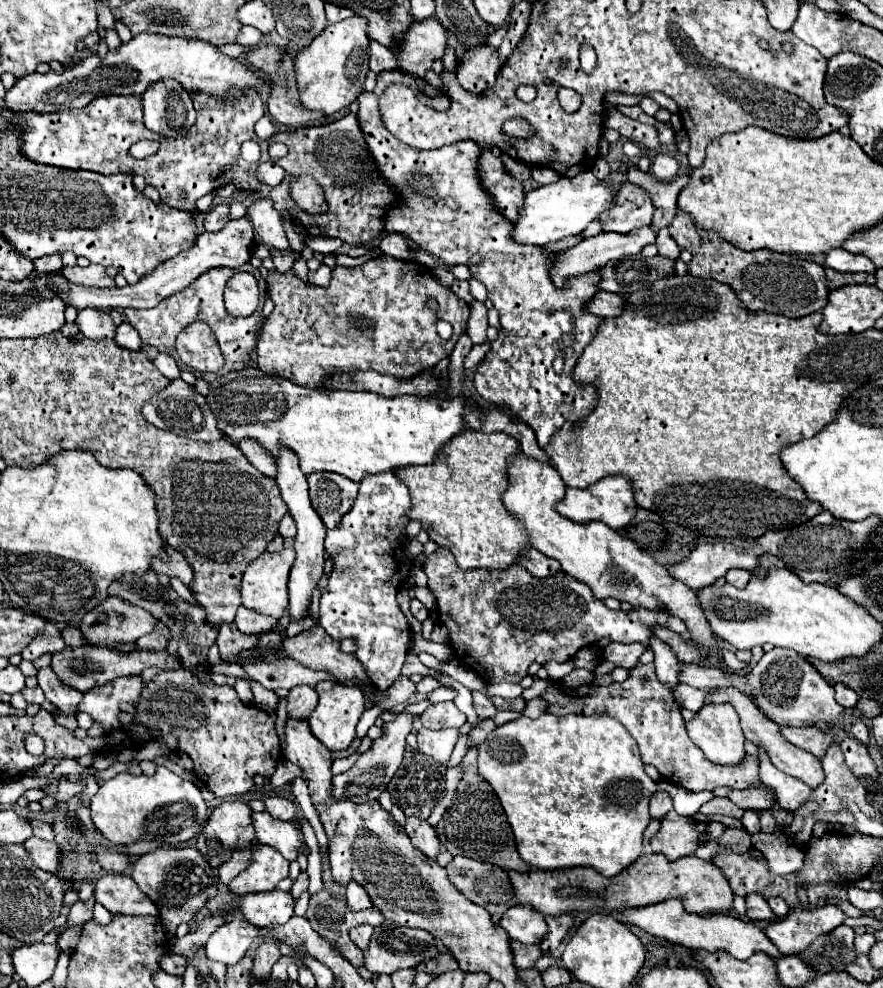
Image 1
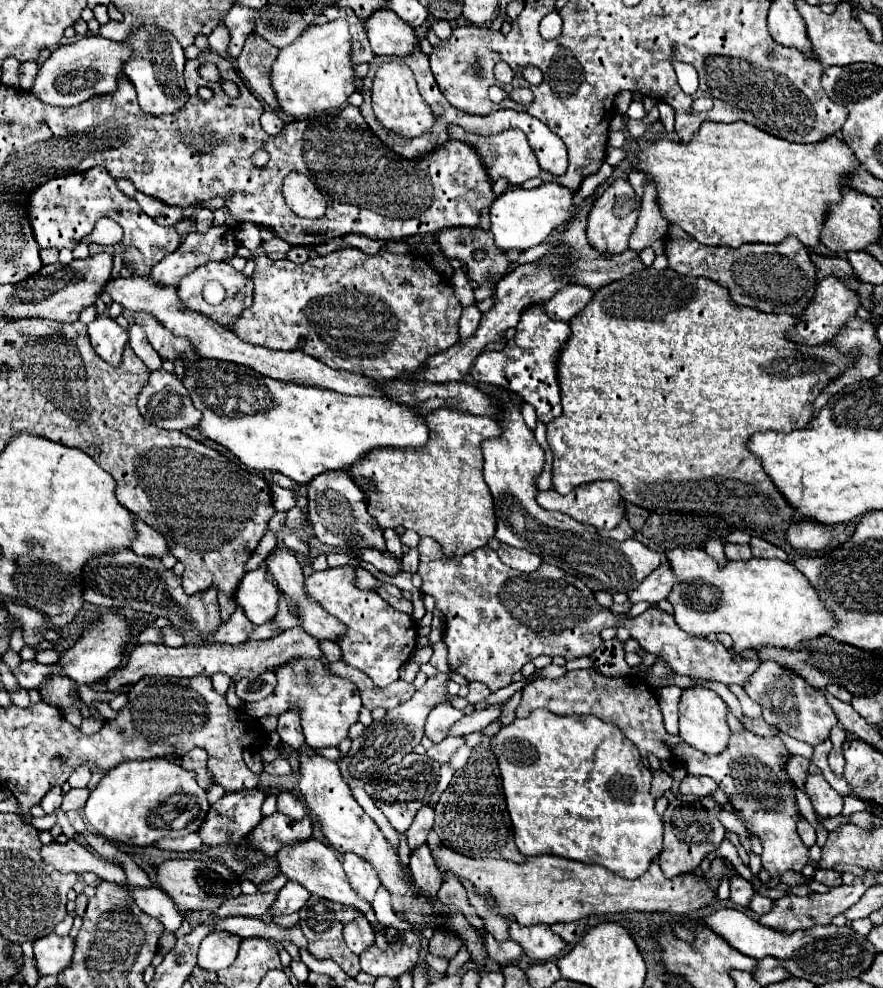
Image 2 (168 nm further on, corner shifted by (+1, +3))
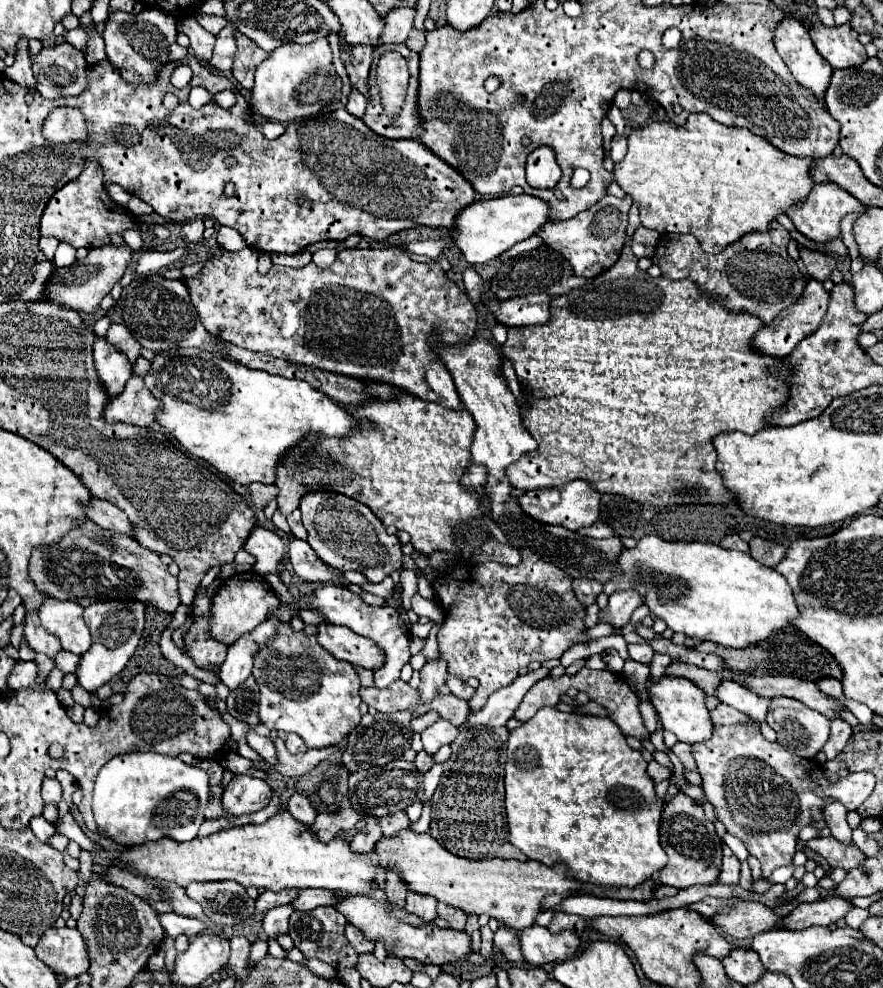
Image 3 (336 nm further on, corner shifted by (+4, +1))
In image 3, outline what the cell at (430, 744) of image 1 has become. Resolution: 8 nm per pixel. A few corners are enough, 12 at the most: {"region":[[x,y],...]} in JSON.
{"region":[[541,667],[493,693],[465,725],[505,725],[525,693],[549,675]]}

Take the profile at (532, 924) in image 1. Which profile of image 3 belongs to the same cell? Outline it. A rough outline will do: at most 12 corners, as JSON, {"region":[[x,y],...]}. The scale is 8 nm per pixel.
{"region":[[539,925],[519,939],[525,961],[563,963],[581,945],[575,933]]}

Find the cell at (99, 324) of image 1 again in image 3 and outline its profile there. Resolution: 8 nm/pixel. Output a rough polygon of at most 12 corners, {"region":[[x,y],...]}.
{"region":[[95,339],[97,377],[109,399],[131,377],[131,363],[105,339]]}

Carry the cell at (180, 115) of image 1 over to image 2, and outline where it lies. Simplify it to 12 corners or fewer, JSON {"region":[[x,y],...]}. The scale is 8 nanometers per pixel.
{"region":[[156,27],[126,37],[124,65],[146,115],[188,103],[184,49]]}

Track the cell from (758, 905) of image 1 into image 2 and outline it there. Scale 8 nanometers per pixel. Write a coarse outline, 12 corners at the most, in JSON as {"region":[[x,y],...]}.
{"region":[[744,877],[732,879],[730,901],[748,909],[754,887]]}

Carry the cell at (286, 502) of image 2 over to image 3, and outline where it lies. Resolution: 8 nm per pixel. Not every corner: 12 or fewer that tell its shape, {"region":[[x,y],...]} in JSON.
{"region":[[251,483],[247,493],[251,505],[263,509],[269,499],[277,497],[275,485]]}

